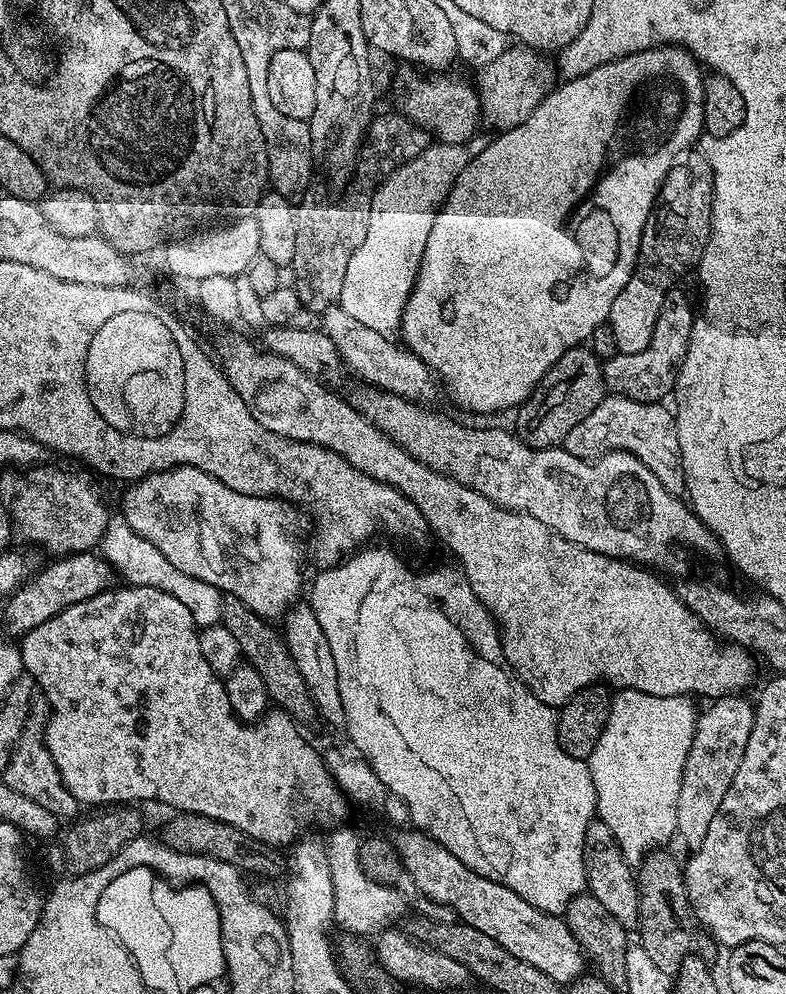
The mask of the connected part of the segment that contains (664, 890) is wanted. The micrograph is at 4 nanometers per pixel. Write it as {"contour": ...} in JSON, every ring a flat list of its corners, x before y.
{"contour":[[652,850,645,855,638,868,640,886,640,928,639,947,650,954,654,966,670,978,675,977,678,966,693,951,692,924,694,916,690,911,688,891,684,888,684,876,681,865,668,850]]}

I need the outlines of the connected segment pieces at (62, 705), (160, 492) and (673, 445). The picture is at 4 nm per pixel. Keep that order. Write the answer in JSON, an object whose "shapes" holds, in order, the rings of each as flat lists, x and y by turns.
{"shapes":[[[150,586,123,587,113,587,109,591,100,592,94,598,86,598,86,602,78,602,62,610,54,618,50,618,50,622,34,626,34,630,27,632,18,644,24,672,35,680,37,689,52,707,52,717,44,727,44,741,50,750,50,758,54,758,54,766,58,766,58,772,62,774,66,790,70,790,70,794,74,794,74,798,84,806,128,806,136,802,132,800,157,800,168,808,176,808,172,810,177,813,189,812,234,826,249,841,260,846,291,845,301,835,300,828,307,824,343,825,347,821,344,819,348,816,349,801,337,788,336,779,328,769,325,757,319,756,315,746,308,744,307,738,300,733,301,725,283,710,269,710,255,722,240,721,232,713,230,698,224,693,221,677,210,670,210,662,202,658,198,625,190,610,186,610,186,606,178,602,178,598,162,590,154,590]],[[183,466,167,468,165,472,155,472,149,476,143,476,141,480,129,483,127,488,128,493,124,496,124,513,122,513,124,523,130,526,130,530,134,530,134,534,146,538,146,542,150,542,150,546,155,546,157,550,162,550,166,562,171,562,176,569,182,570,182,574,190,574,190,578,206,582,210,586,217,588,222,594,238,598,255,616,260,616,263,620,269,622,276,622,287,616,289,608,301,599,300,587,304,584,304,564,300,561,300,536,296,533,297,509,293,505,283,500,265,496,238,494,234,490,230,490,222,482,218,482,213,476,197,468,186,468]],[[615,394,605,395,598,406,570,434,566,434,562,447,570,454,583,460,594,460,607,452,629,452,634,454,651,470,654,478,666,486,675,496,683,497,684,471,682,470,682,450,678,446,678,430,676,418,671,411,664,409,663,403,647,404,634,402,625,396]]]}

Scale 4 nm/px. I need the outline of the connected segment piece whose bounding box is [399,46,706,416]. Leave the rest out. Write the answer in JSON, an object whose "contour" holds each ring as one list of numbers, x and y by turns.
{"contour":[[679,46,652,48,603,64,588,75,569,79,564,82,568,84,554,92,549,91,524,123,501,131,496,136,497,140,490,141,477,154,476,160,469,162,468,168,461,169,458,181,437,213,416,285,404,308,399,335,404,336,403,347,421,356,424,365,438,377,443,391,444,388,448,391,449,398,462,411,488,416,491,412,504,412,507,408,519,409,540,385,545,374,556,365,558,358,566,354,566,350,581,347,600,327,603,329,607,325,610,306,614,306,614,298,618,298,626,282,630,282,636,261,640,259,640,243,644,241,649,227,648,219,651,216,653,219,664,183,673,168,693,151,691,148,697,147,704,132,705,81,706,72,701,61]]}

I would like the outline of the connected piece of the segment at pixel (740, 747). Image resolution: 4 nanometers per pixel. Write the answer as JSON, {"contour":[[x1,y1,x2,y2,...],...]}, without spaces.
{"contour":[[733,694,730,696,718,696,711,701,712,704,708,709,701,711,696,718,696,729,694,730,694,738,690,750,686,754,686,766,682,770,682,786,678,790,678,802,676,803,676,836,684,839,689,844,689,849,696,849,702,842,702,838,706,838,706,830,710,830,710,818,714,818,714,814,718,814,718,806,722,806,722,798,726,798,726,790,730,790,730,786,734,782,734,774,738,774,738,765,742,763,742,754,746,754,746,742,750,742,750,730,754,726,754,718,756,717,756,709,753,701,747,700,747,695]]}

